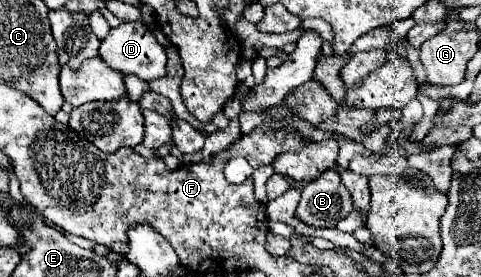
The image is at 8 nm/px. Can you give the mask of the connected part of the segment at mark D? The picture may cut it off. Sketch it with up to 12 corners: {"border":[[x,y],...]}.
{"border":[[122,22],[100,58],[146,82],[166,76],[166,52],[140,22]]}

